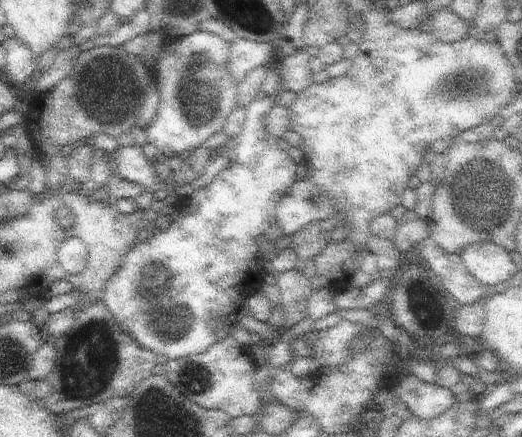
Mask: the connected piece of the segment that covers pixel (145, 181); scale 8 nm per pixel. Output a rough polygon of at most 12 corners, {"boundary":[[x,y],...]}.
{"boundary":[[142,147],[116,149],[114,171],[142,191],[160,183]]}

